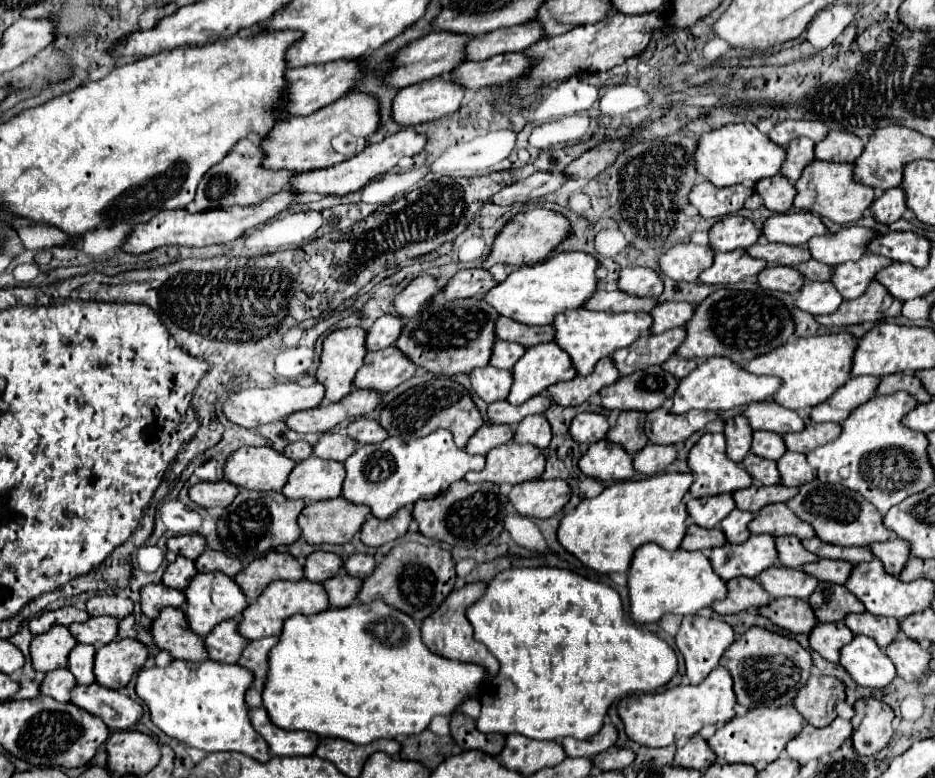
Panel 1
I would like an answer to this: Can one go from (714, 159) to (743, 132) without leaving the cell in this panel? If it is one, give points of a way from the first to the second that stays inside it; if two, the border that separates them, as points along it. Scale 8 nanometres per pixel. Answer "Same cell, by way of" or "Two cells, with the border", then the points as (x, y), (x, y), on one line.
Same cell, by way of (726, 153)

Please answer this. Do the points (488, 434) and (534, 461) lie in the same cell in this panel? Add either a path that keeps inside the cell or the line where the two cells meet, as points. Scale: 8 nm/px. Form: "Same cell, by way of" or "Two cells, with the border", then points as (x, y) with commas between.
Two cells, with the border (486, 455), (495, 447), (507, 444), (509, 443), (509, 441), (514, 440)

